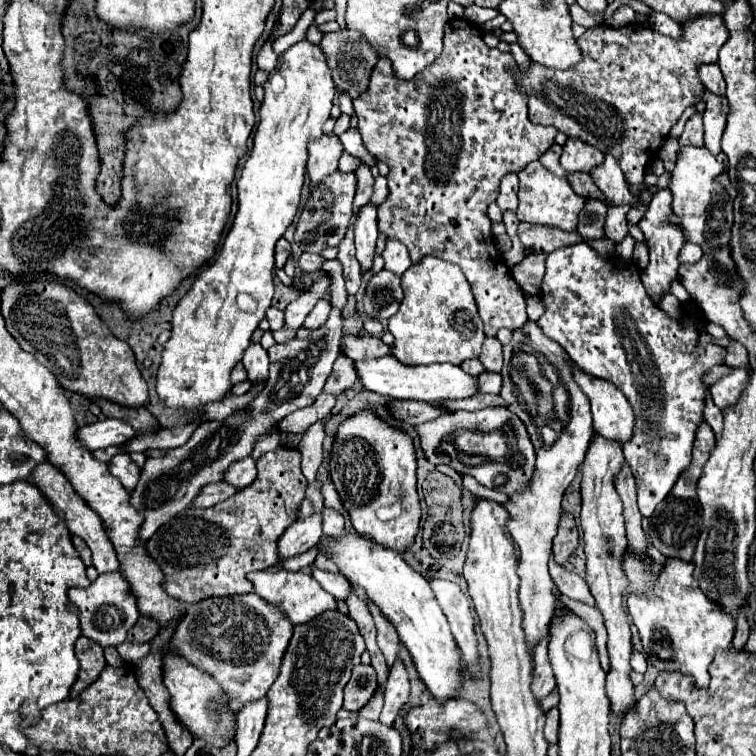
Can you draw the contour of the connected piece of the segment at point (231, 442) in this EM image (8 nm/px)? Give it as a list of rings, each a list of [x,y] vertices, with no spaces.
[[[325,260],[321,264],[321,270],[331,276],[331,314],[329,314],[329,320],[323,328],[317,328],[311,332],[311,340],[289,340],[285,344],[275,344],[269,348],[269,358],[271,358],[271,368],[269,368],[269,384],[265,384],[265,388],[253,398],[253,402],[249,402],[249,406],[241,412],[241,414],[231,414],[227,420],[213,420],[213,422],[203,422],[195,432],[193,436],[187,440],[187,444],[175,448],[175,450],[169,450],[165,452],[163,458],[149,458],[145,462],[145,468],[141,472],[141,478],[135,486],[135,490],[131,492],[131,502],[135,506],[135,510],[139,514],[145,516],[145,522],[141,526],[141,542],[147,542],[159,526],[163,526],[165,522],[169,522],[169,518],[173,518],[177,512],[181,512],[183,508],[191,506],[191,502],[199,496],[201,488],[205,488],[207,484],[215,484],[215,482],[221,482],[227,468],[241,460],[241,458],[247,458],[251,456],[253,448],[255,448],[255,442],[265,436],[265,434],[273,434],[273,432],[279,432],[281,436],[281,430],[279,430],[279,422],[281,418],[285,418],[287,414],[295,412],[295,410],[301,410],[301,408],[307,408],[315,402],[315,398],[321,394],[323,390],[323,384],[327,380],[327,376],[331,374],[333,370],[333,362],[337,360],[337,354],[339,354],[339,338],[341,338],[341,310],[347,302],[347,290],[345,290],[345,280],[343,280],[343,274],[341,274],[341,262],[339,260]]]

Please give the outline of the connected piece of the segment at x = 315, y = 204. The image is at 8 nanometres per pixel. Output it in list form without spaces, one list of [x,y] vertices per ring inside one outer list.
[[[333,172],[329,176],[325,176],[309,194],[301,214],[299,214],[299,222],[295,226],[295,244],[303,250],[303,252],[315,252],[319,254],[319,250],[327,248],[327,246],[337,246],[341,242],[341,238],[347,232],[349,220],[351,220],[351,204],[353,204],[353,196],[355,196],[355,186],[357,186],[357,178],[353,172]]]

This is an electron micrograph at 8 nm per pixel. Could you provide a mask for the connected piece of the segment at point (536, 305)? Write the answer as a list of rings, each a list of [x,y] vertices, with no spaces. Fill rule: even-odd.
[[[527,292],[525,294],[525,302],[527,302],[527,314],[529,314],[529,320],[537,320],[543,312],[545,312],[545,306],[543,306],[543,300],[539,296],[531,296]]]

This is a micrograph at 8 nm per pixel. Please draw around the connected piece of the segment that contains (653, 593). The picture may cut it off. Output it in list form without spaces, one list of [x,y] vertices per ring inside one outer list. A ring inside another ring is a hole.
[[[667,558],[651,588],[641,594],[627,596],[627,612],[637,626],[643,650],[657,670],[677,670],[695,678],[697,686],[707,686],[709,664],[715,650],[729,650],[735,620],[717,602],[711,602],[693,578],[693,562]]]

